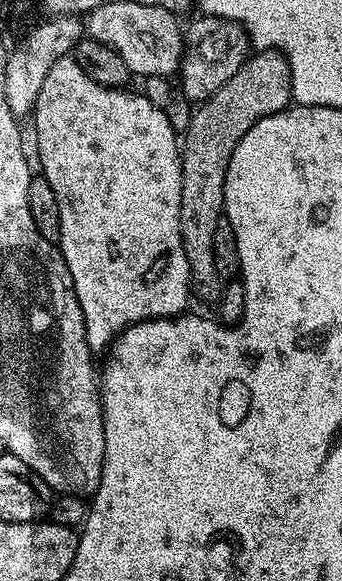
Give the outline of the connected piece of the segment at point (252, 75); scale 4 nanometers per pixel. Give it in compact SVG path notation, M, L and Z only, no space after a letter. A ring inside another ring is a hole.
M259 50L247 57L239 70L211 97L200 103L191 113L191 121L181 140L181 159L183 177L181 178L181 222L179 223L179 239L185 250L185 258L189 258L188 273L194 295L203 300L214 301L221 292L221 277L217 274L217 266L213 262L213 230L217 230L217 222L224 219L223 195L225 194L225 174L229 166L229 158L233 158L233 150L241 142L241 138L261 118L269 114L277 114L282 108L292 103L291 71L283 53L274 50Z

